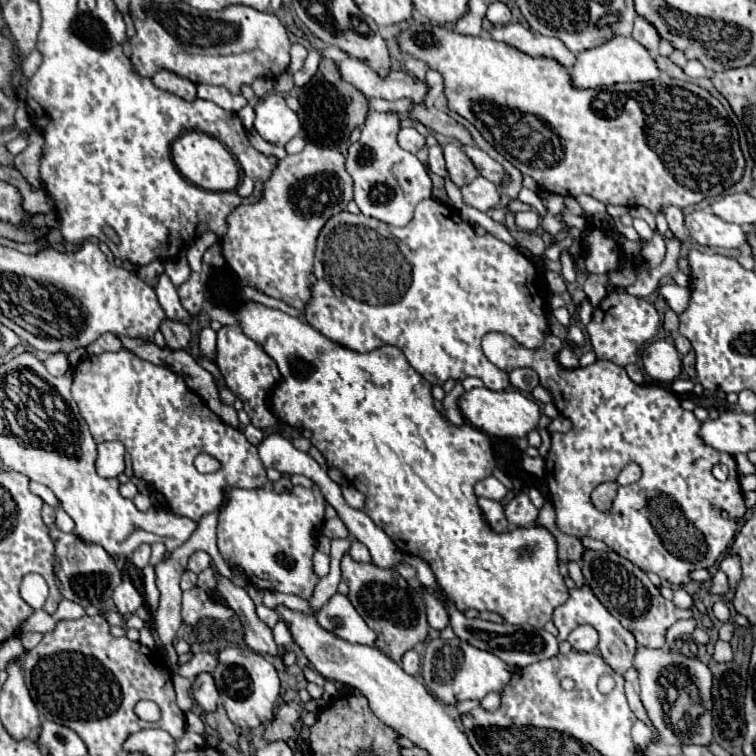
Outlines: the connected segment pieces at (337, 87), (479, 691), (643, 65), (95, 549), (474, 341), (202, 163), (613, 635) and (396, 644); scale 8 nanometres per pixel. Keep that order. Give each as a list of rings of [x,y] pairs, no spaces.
[[[323,57],[319,63],[319,71],[313,77],[313,81],[309,83],[307,91],[303,87],[303,91],[299,93],[299,119],[301,125],[309,137],[311,143],[321,145],[321,147],[339,147],[341,143],[349,141],[351,131],[357,125],[363,125],[369,113],[369,101],[365,95],[361,95],[361,91],[357,91],[351,83],[345,83],[341,79],[341,75],[337,75],[337,65],[335,61]]]
[[[457,637],[449,643],[449,639],[433,639],[425,647],[423,657],[423,681],[433,697],[447,705],[455,705],[465,699],[483,699],[487,693],[501,691],[511,679],[511,669],[507,663],[497,659],[493,653],[475,649],[467,643],[461,643]]]
[[[613,37],[601,47],[593,47],[589,51],[577,53],[577,63],[571,69],[571,81],[577,89],[589,89],[589,87],[603,87],[603,85],[615,85],[615,83],[627,83],[627,81],[653,81],[661,75],[661,69],[657,67],[657,61],[649,53],[649,49],[641,47],[633,37]]]
[[[49,505],[43,507],[43,521],[49,527],[49,535],[55,543],[55,579],[61,595],[83,607],[87,605],[95,605],[97,609],[105,607],[107,599],[111,599],[113,591],[123,581],[125,559],[113,559],[101,545],[77,539],[77,533],[59,531],[55,525],[55,511]]]
[[[423,199],[417,207],[415,207],[415,215],[413,219],[409,221],[409,225],[405,227],[391,227],[379,219],[373,219],[373,217],[365,217],[363,213],[359,215],[353,215],[349,211],[341,211],[337,215],[333,215],[321,229],[319,237],[317,237],[317,249],[315,249],[315,261],[313,261],[313,275],[315,275],[315,283],[311,285],[311,299],[307,301],[307,307],[305,307],[305,315],[307,315],[307,321],[317,329],[321,331],[325,337],[329,337],[331,341],[343,345],[343,347],[349,347],[353,351],[359,351],[359,353],[365,353],[365,351],[373,351],[373,349],[379,349],[383,345],[395,345],[399,347],[409,365],[421,373],[431,385],[439,385],[443,387],[445,381],[449,379],[465,379],[469,375],[473,377],[479,377],[485,387],[493,389],[493,391],[503,391],[509,387],[509,381],[507,381],[507,373],[497,369],[493,363],[489,363],[489,359],[485,359],[485,353],[481,351],[481,339],[483,335],[487,335],[489,331],[497,331],[497,333],[505,333],[505,335],[511,335],[517,343],[525,345],[525,347],[539,347],[545,339],[545,333],[547,333],[547,313],[545,313],[545,303],[543,299],[539,297],[537,293],[537,287],[535,287],[535,265],[523,255],[519,253],[517,249],[509,247],[507,243],[495,239],[493,235],[483,235],[479,237],[475,233],[475,229],[463,221],[461,217],[455,217],[451,207],[449,205],[441,205],[437,199]]]
[[[189,131],[173,143],[173,161],[181,175],[207,191],[235,191],[241,179],[241,171],[233,155],[211,135]]]
[[[583,583],[583,587],[579,587],[579,589],[571,589],[571,591],[569,591],[567,603],[555,609],[555,613],[553,613],[553,623],[555,623],[557,629],[559,629],[559,637],[557,637],[559,641],[565,641],[567,635],[569,635],[575,627],[579,627],[579,625],[583,625],[583,623],[593,625],[593,627],[599,631],[599,651],[601,651],[603,659],[611,665],[611,669],[623,673],[623,671],[627,671],[629,667],[633,667],[633,655],[635,655],[635,651],[637,651],[637,643],[635,643],[633,633],[627,631],[627,629],[601,605],[601,601],[593,595],[593,591],[589,591],[589,585],[587,585],[587,583]]]
[[[345,555],[341,561],[341,571],[343,579],[349,585],[349,599],[353,607],[363,617],[367,627],[377,633],[375,647],[385,651],[389,659],[399,663],[405,651],[427,639],[429,623],[425,601],[395,569],[381,569],[373,563],[357,563],[349,555]]]

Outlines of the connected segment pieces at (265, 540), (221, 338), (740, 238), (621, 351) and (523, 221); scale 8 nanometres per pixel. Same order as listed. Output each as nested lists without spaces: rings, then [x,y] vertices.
[[[295,485],[287,493],[275,493],[271,487],[227,487],[223,501],[217,523],[217,547],[225,563],[241,571],[245,579],[259,589],[293,593],[309,599],[317,583],[311,569],[311,555],[325,513],[325,497],[319,487],[305,489]]]
[[[225,325],[217,331],[217,365],[225,377],[227,387],[233,391],[235,397],[243,401],[243,411],[249,415],[251,423],[263,431],[265,429],[275,431],[279,427],[279,421],[269,409],[267,397],[271,389],[277,385],[277,381],[281,379],[277,363],[253,339],[249,339],[239,325],[231,325],[231,327]]]
[[[695,211],[685,215],[685,227],[689,235],[703,247],[741,249],[743,245],[749,245],[745,239],[745,231],[739,225],[727,223],[707,211]]]
[[[615,289],[609,291],[605,299],[601,299],[601,303],[595,307],[593,319],[587,325],[587,333],[597,359],[607,359],[613,361],[615,365],[625,367],[629,363],[637,363],[639,347],[657,335],[659,325],[661,325],[659,313],[649,301],[629,295],[623,289]]]
[[[525,211],[525,213],[517,213],[515,215],[515,223],[519,229],[527,229],[527,231],[535,231],[539,225],[539,215],[535,211]]]

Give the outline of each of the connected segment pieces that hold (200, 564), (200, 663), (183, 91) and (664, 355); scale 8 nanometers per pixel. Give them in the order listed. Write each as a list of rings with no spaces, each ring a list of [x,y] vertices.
[[[195,551],[191,557],[189,557],[189,563],[187,563],[187,569],[193,571],[193,573],[199,573],[203,569],[207,569],[211,563],[211,557],[205,553],[205,551]]]
[[[199,651],[199,653],[193,655],[191,661],[179,663],[177,665],[177,673],[181,677],[195,677],[195,675],[199,675],[203,671],[213,673],[215,667],[217,667],[217,653],[203,653],[203,651]]]
[[[165,69],[157,71],[153,75],[153,83],[159,89],[169,91],[173,95],[179,95],[179,97],[183,97],[187,101],[191,101],[195,97],[195,83],[185,79],[185,77],[181,77],[181,75],[177,75],[177,73],[173,73],[173,71],[165,71]]]
[[[653,341],[647,345],[645,353],[645,373],[657,381],[675,381],[681,373],[681,357],[673,343]]]

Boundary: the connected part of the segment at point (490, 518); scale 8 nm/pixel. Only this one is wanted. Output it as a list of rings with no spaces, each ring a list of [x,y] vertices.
[[[481,497],[481,499],[479,499],[479,507],[481,507],[487,523],[489,523],[497,533],[507,531],[509,521],[505,519],[505,511],[503,511],[503,505],[501,505],[501,503],[497,503],[497,501],[493,501],[493,499]]]

